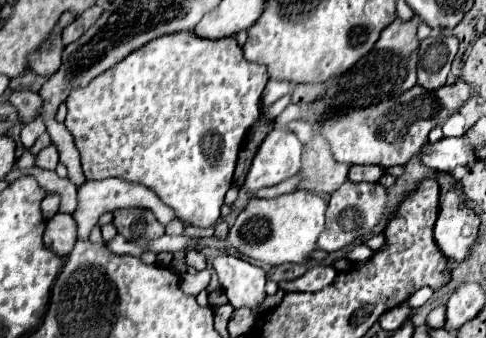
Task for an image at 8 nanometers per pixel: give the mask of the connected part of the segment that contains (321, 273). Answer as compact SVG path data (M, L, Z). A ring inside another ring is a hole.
M313 266L301 278L291 282L279 282L279 288L285 292L317 292L329 286L335 280L337 272L331 266Z

